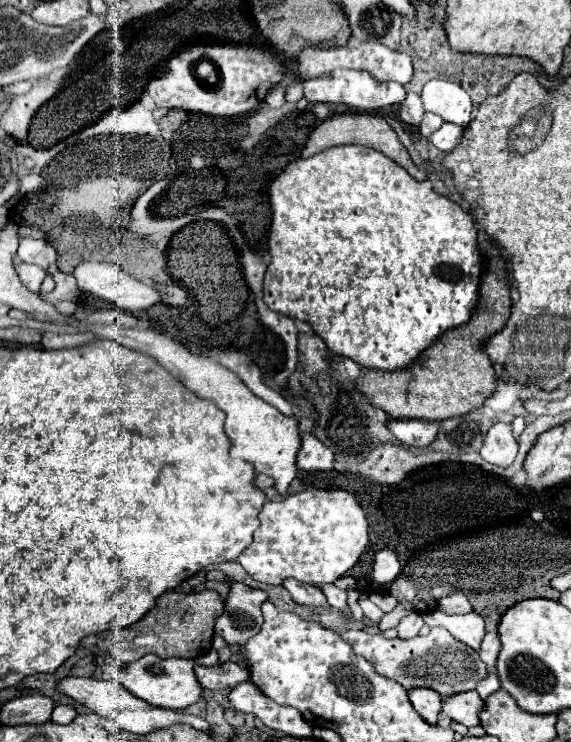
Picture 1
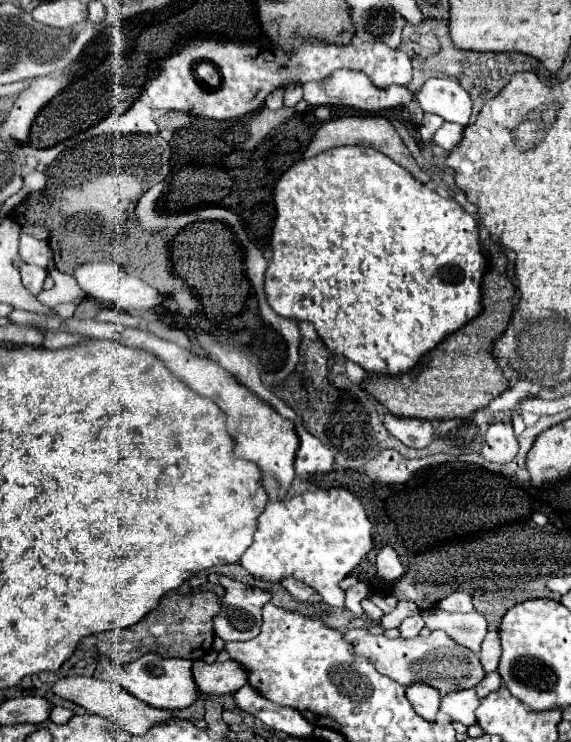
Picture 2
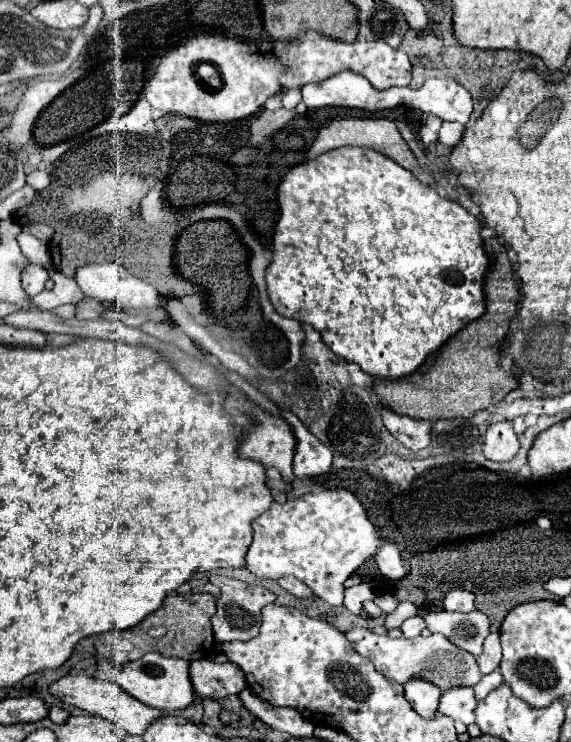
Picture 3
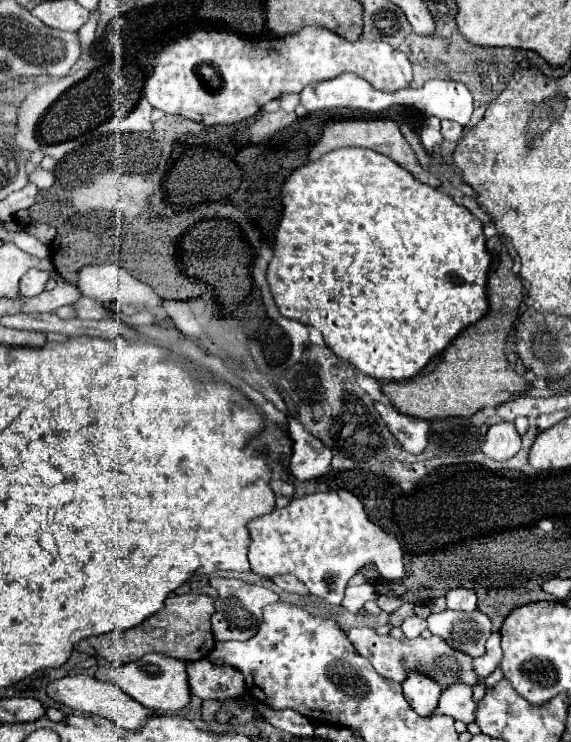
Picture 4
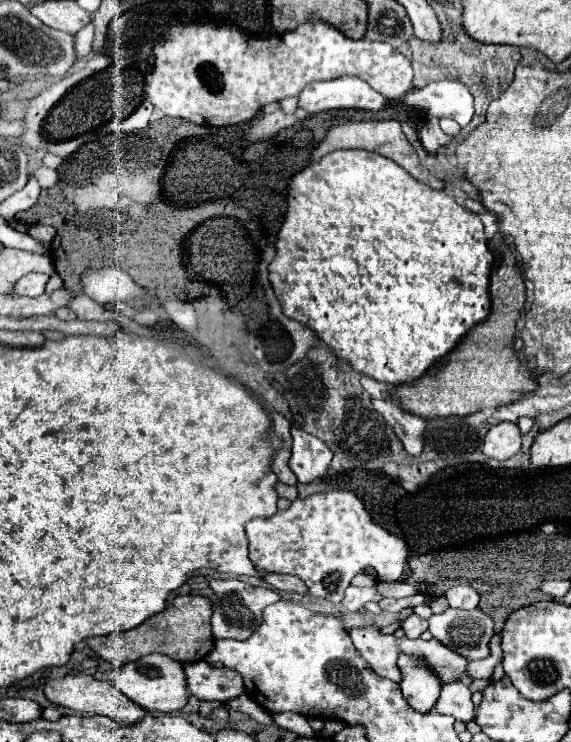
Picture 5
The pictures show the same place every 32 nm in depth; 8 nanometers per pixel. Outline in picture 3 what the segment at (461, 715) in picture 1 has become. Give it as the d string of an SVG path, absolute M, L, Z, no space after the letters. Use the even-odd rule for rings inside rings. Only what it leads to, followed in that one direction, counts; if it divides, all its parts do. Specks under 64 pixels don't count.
M452 688L442 694L438 712L450 716L452 720L460 720L468 726L474 724L474 708L476 708L476 698L472 688Z

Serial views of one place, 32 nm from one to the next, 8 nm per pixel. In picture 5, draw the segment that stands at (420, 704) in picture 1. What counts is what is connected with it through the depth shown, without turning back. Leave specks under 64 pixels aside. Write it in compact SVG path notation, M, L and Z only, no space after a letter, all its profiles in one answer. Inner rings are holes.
M400 656L400 668L402 668L402 694L406 702L416 712L430 712L436 706L436 700L440 696L440 682L438 676L432 672L432 668L426 666L424 660L414 656Z

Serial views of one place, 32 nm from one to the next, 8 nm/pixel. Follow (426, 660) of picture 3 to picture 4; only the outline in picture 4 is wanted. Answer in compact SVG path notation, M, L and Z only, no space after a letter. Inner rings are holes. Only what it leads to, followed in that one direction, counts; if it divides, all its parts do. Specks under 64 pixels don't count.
M352 628L348 632L348 640L354 644L356 652L372 662L378 674L384 678L390 678L394 682L404 682L408 672L422 672L436 680L442 688L448 688L452 684L468 684L474 686L480 676L474 672L474 658L468 656L466 652L456 652L456 648L448 646L446 640L440 640L440 636L430 636L430 638L402 638L396 640L392 636L380 636L372 628Z

